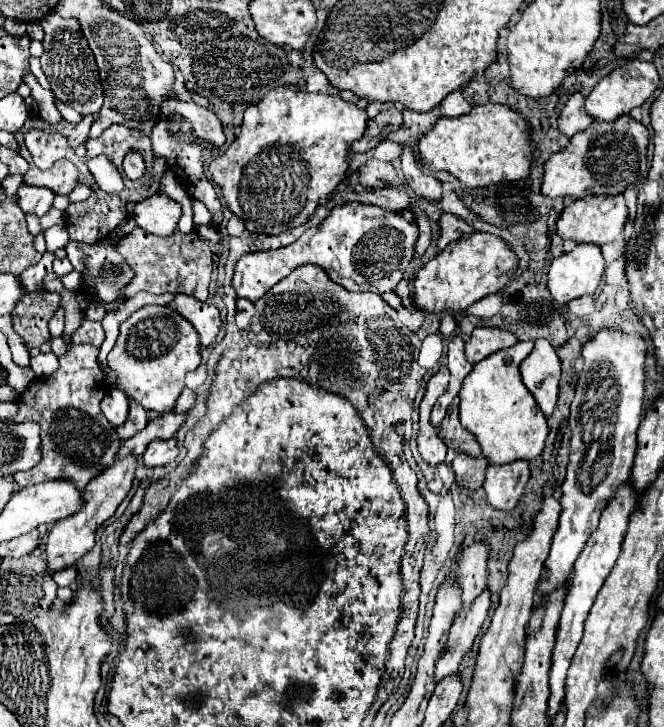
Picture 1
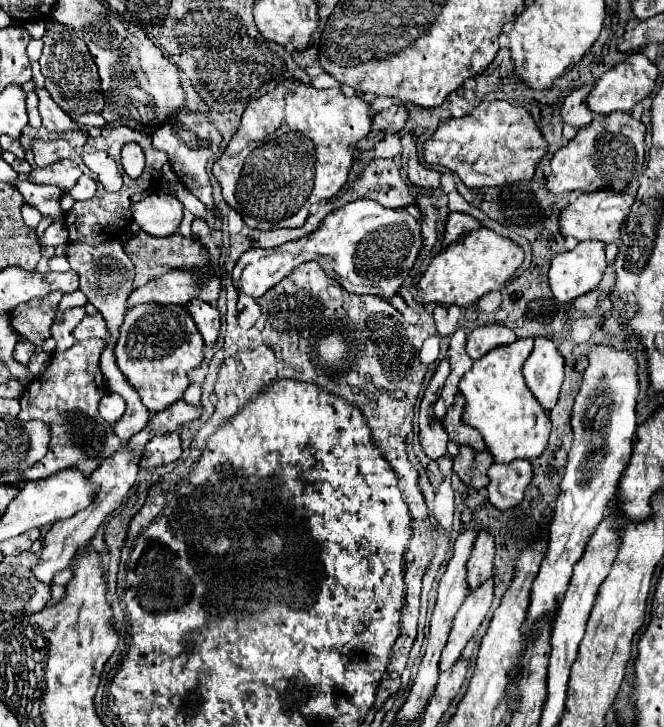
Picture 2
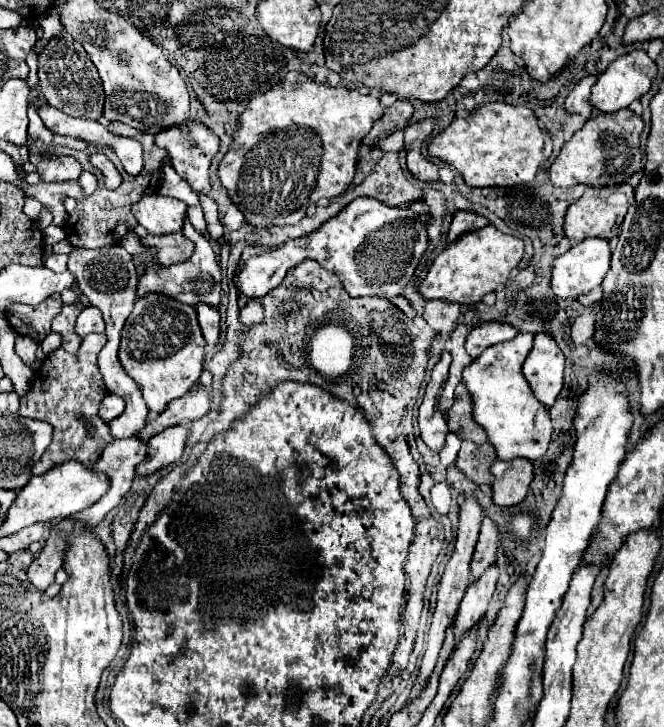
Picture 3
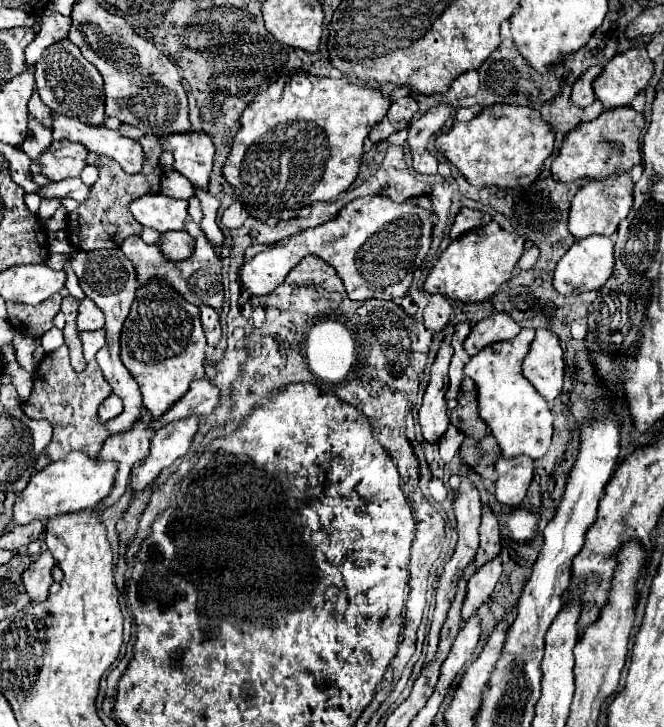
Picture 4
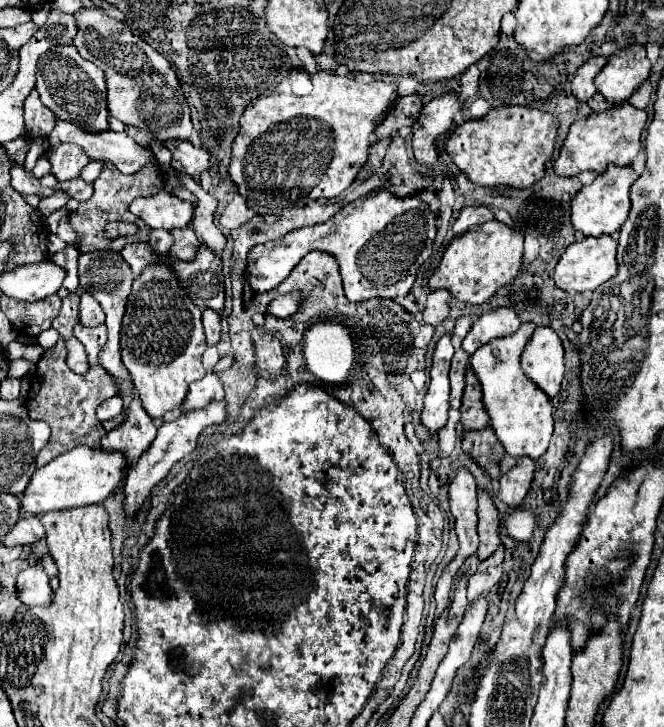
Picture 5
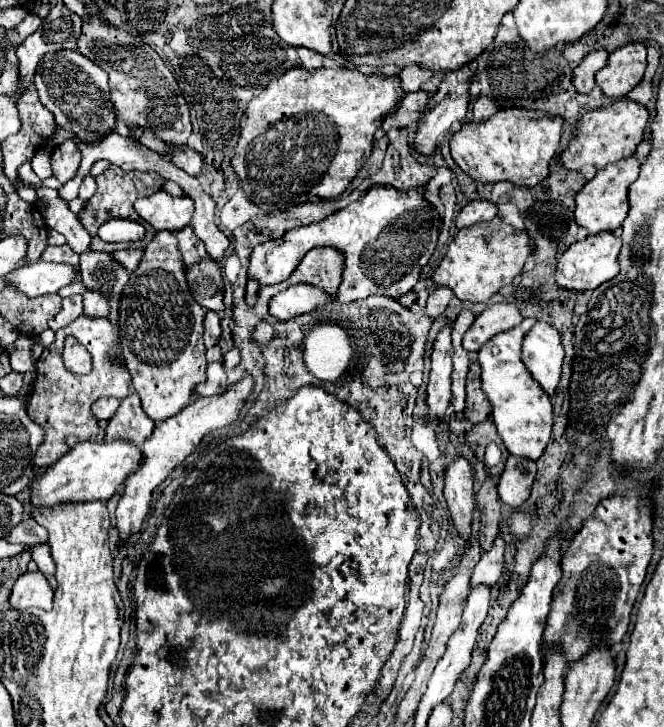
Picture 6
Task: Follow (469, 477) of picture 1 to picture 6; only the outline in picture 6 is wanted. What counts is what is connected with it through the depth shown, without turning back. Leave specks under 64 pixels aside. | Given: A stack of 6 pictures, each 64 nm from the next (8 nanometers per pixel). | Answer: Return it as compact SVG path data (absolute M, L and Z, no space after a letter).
M488 420L488 422L474 424L474 426L472 426L472 430L470 430L466 436L468 436L468 438L466 438L468 446L476 452L476 456L478 456L480 460L484 458L484 448L486 448L486 444L488 444L488 442L496 442L496 444L500 446L500 450L502 450L502 462L500 462L496 468L488 470L492 476L500 476L500 472L502 472L502 468L504 468L504 464L506 464L506 458L508 458L510 454L508 454L508 450L506 450L506 446L504 446L504 442L500 440L500 436L498 436L498 432L496 432L494 422L492 422L492 420Z

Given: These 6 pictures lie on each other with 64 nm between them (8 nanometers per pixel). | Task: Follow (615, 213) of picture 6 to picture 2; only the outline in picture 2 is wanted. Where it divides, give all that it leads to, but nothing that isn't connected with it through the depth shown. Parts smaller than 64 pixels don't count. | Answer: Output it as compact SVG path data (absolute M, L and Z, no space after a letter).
M620 190L620 192L590 192L580 194L574 204L568 204L560 214L560 232L562 236L574 236L576 240L602 240L602 242L618 242L620 228L634 204L634 198Z

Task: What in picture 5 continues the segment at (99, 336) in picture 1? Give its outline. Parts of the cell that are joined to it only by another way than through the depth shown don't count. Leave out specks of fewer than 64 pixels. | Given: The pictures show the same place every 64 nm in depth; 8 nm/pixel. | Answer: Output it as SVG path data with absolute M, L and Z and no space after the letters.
M88 292L82 294L80 322L86 324L86 326L96 326L96 324L104 322L104 310L100 308L100 304L96 304L96 298L88 296Z

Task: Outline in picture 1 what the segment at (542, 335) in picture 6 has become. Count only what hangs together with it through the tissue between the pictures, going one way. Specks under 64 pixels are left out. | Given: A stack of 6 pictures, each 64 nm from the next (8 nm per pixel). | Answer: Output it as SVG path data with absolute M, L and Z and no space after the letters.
M540 338L534 344L532 354L520 364L522 382L536 398L540 410L550 416L558 400L558 384L562 374L562 362L554 346Z

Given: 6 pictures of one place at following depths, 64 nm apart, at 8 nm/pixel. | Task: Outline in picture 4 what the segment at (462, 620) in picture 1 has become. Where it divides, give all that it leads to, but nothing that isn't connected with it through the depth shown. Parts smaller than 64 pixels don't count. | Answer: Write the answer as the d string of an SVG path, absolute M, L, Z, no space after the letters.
M498 554L488 564L484 564L484 568L478 568L476 574L468 580L468 594L466 594L464 608L462 608L464 620L490 598L500 574L502 574L502 560Z

